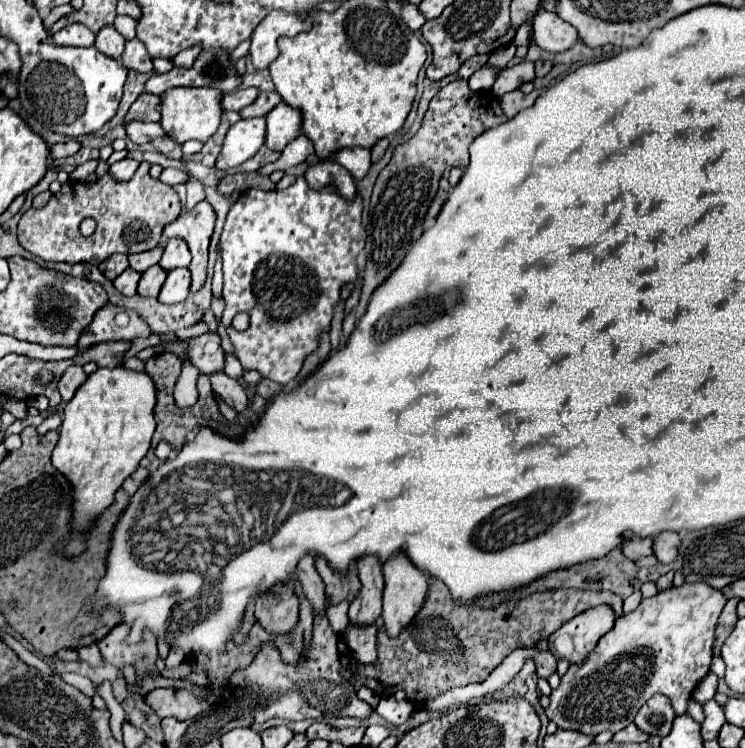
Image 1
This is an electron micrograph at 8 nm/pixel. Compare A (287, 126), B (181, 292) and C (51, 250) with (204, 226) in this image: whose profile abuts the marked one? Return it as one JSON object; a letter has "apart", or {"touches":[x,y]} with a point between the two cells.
{"A":"apart","B":{"touches":[190,280]},"C":{"touches":[169,224]}}

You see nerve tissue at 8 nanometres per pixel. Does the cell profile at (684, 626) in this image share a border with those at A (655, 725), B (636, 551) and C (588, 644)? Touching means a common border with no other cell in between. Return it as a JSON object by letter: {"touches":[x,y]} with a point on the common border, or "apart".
{"A":{"touches":[648,700]},"B":"apart","C":{"touches":[596,644]}}

